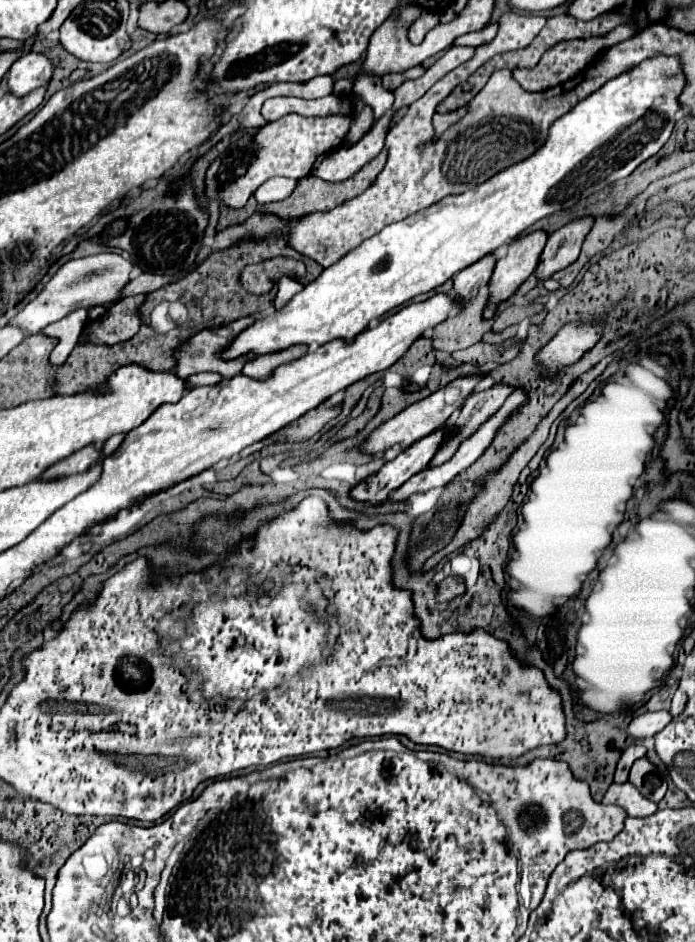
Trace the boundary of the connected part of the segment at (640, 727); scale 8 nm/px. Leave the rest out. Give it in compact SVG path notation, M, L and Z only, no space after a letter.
M662 709L656 713L644 713L632 719L632 723L628 725L628 733L634 735L636 739L652 737L658 731L662 731L670 721L672 721L672 715L668 713L668 709Z

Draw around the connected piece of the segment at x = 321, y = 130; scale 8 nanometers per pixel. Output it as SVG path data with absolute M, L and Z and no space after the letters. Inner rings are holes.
M358 95L354 99L354 115L342 119L336 117L300 117L300 115L286 115L278 121L268 123L262 129L244 131L242 137L234 147L222 153L206 173L206 195L208 199L216 199L226 203L228 207L240 209L246 205L248 197L270 177L288 177L288 179L302 179L310 175L314 161L320 155L328 155L330 151L342 147L344 135L348 133L350 123L354 121L356 113L364 107ZM290 173L290 175L284 175Z

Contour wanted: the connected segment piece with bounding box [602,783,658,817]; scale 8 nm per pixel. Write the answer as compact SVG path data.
M612 783L610 789L606 791L602 803L612 803L612 805L620 805L626 809L626 813L630 817L648 817L652 813L656 813L658 805L650 799L646 799L634 785L630 783Z

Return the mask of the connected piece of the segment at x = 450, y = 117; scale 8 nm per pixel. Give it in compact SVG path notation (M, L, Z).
M466 107L458 109L458 111L452 111L452 113L446 113L446 115L434 115L434 129L436 129L436 135L442 135L452 123L456 123L462 115L466 115Z

